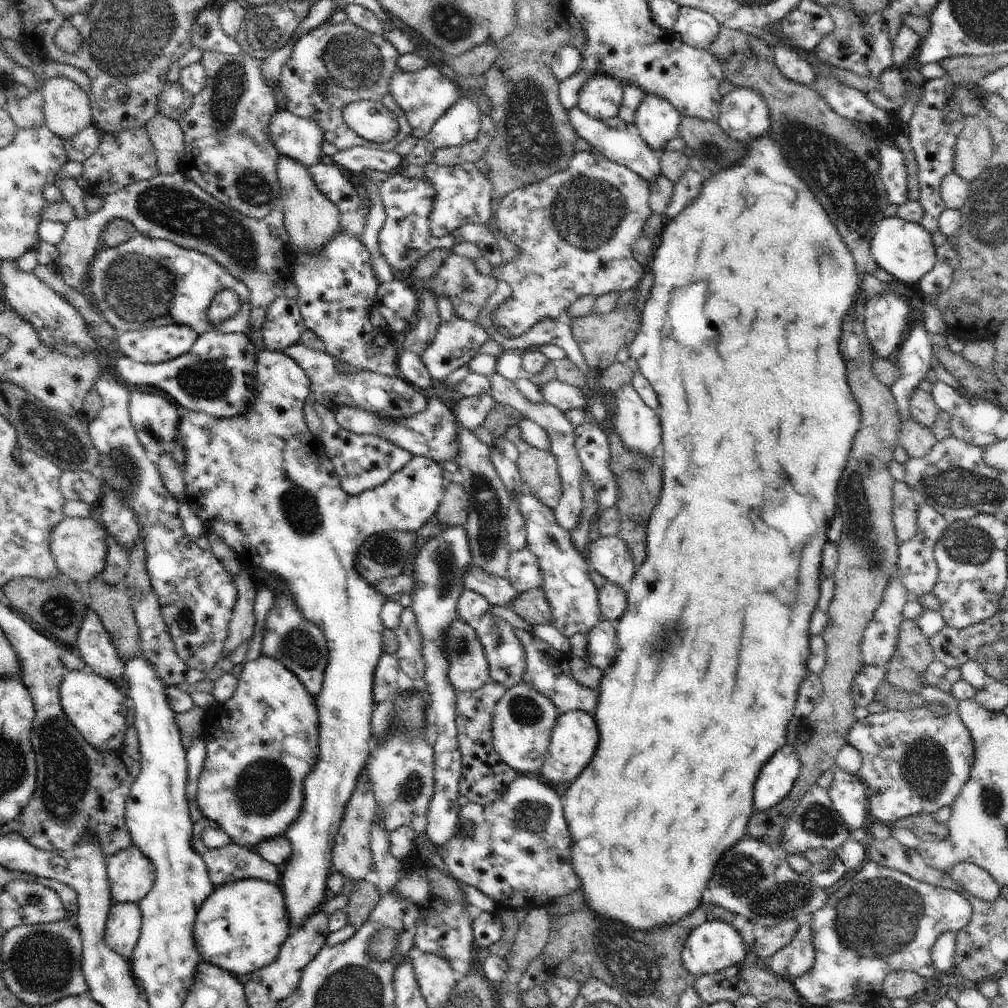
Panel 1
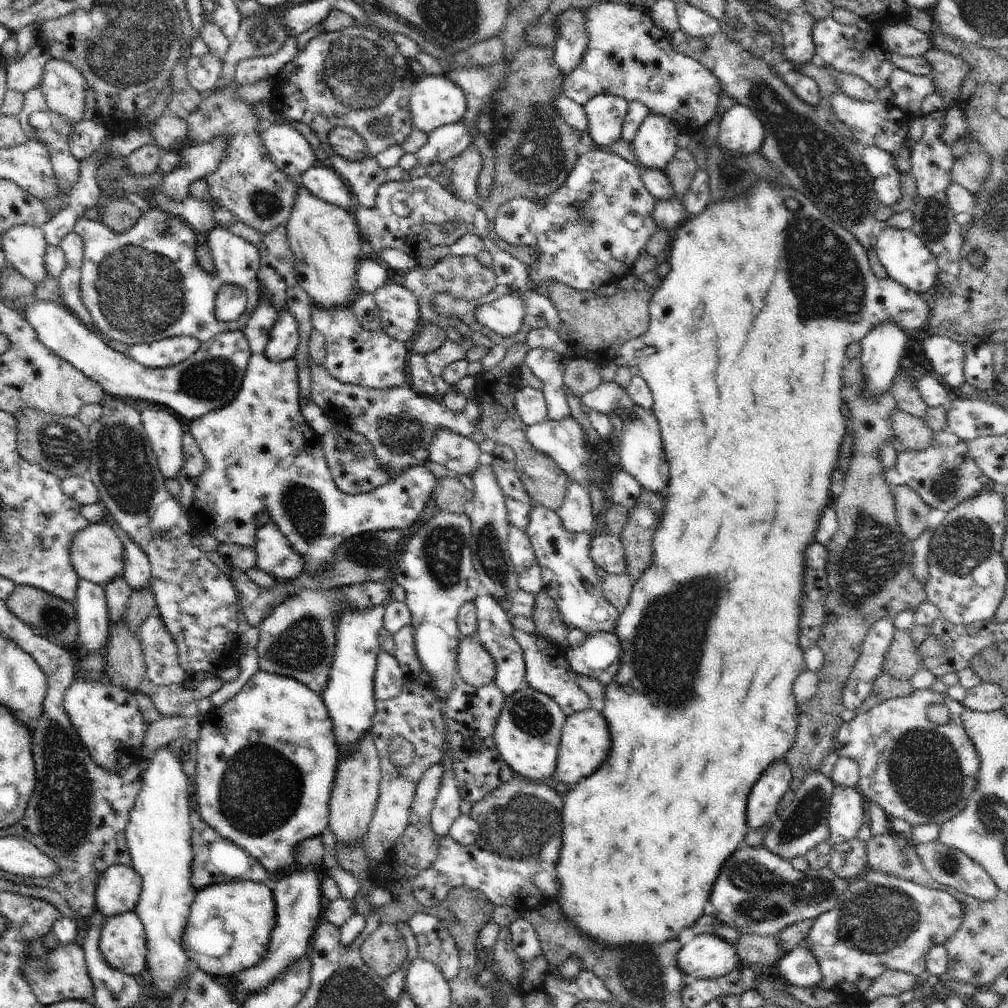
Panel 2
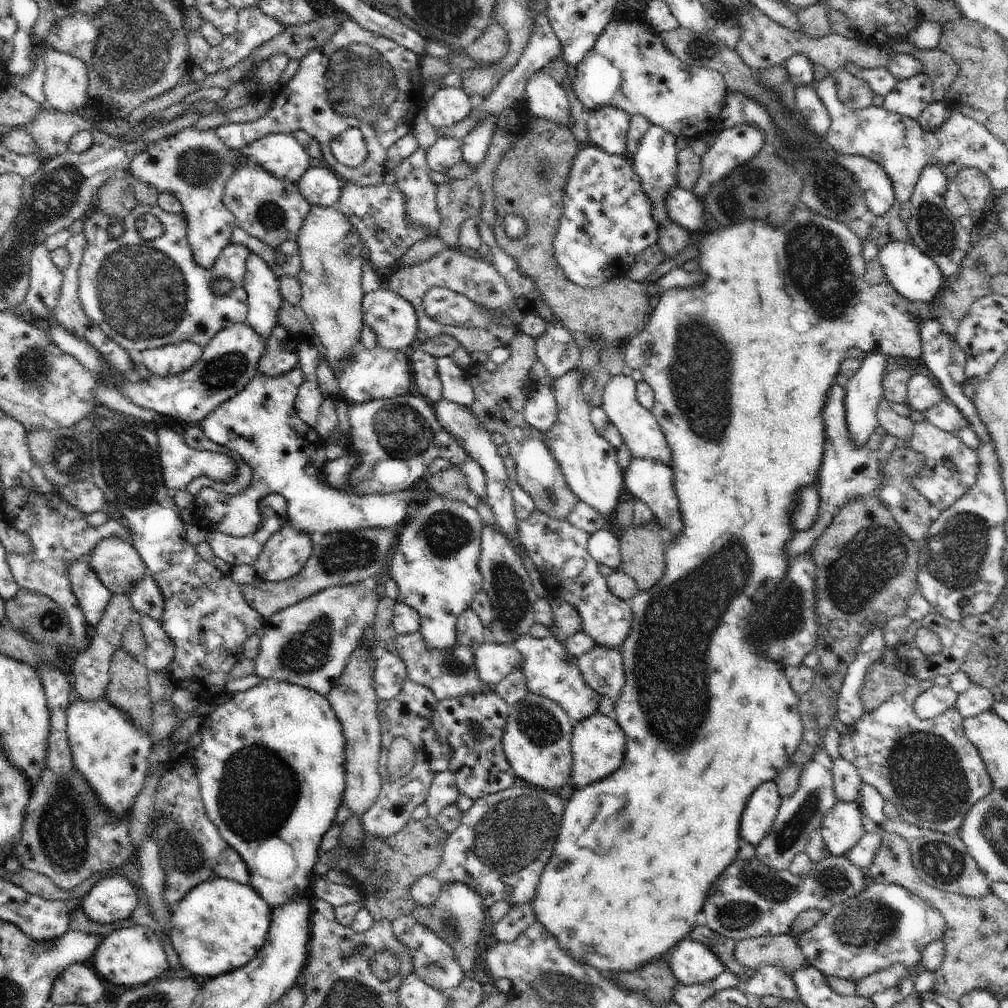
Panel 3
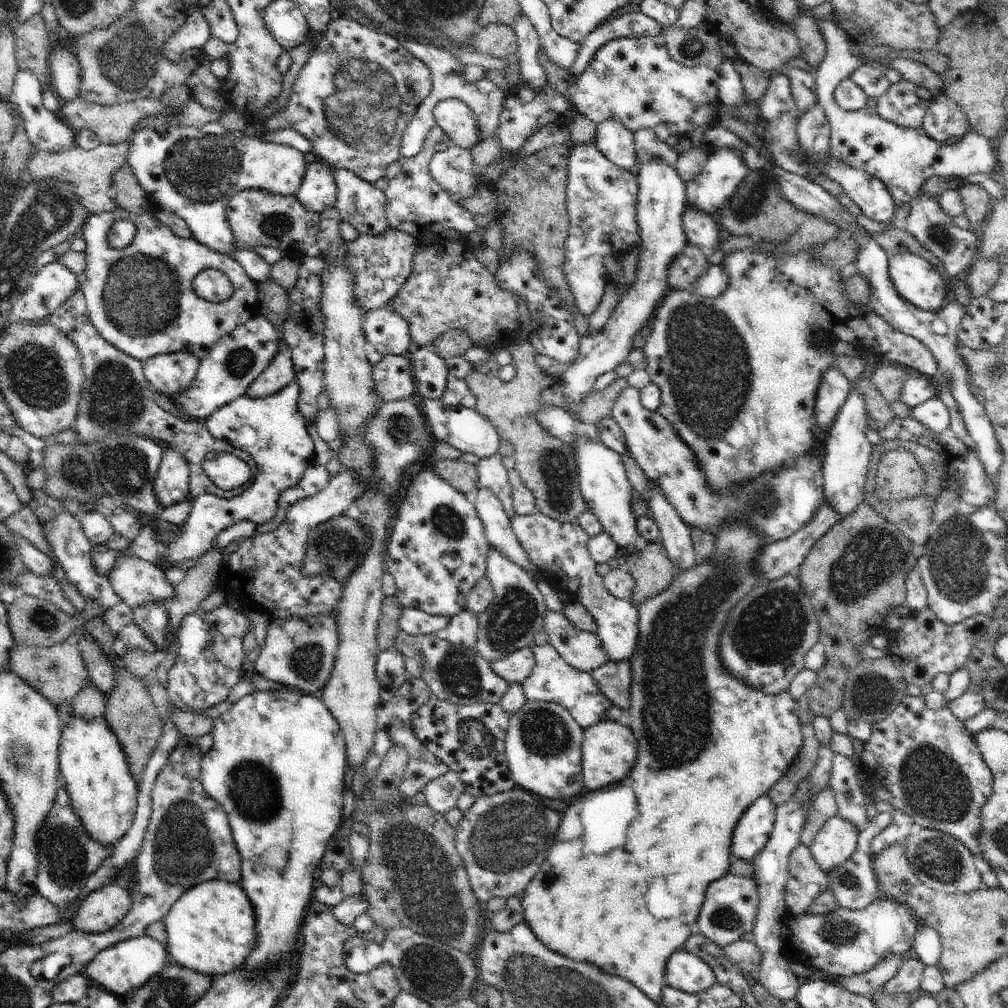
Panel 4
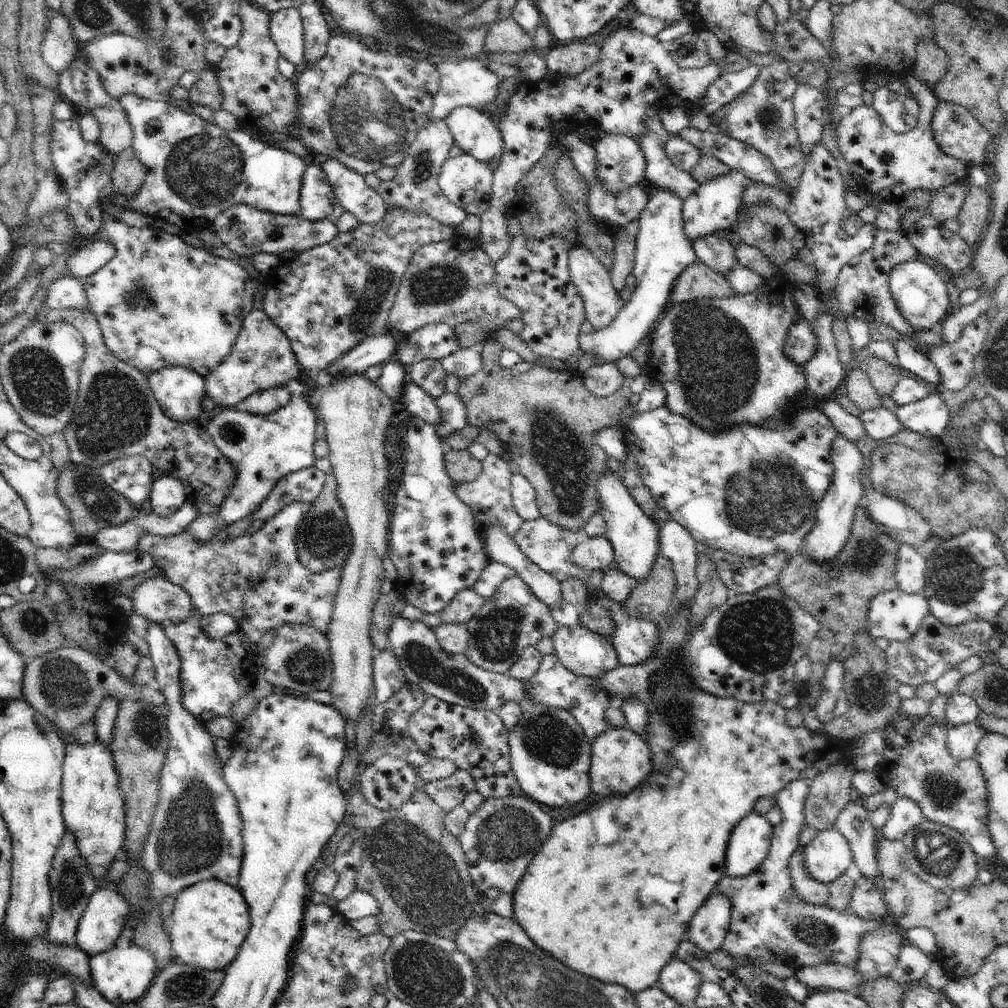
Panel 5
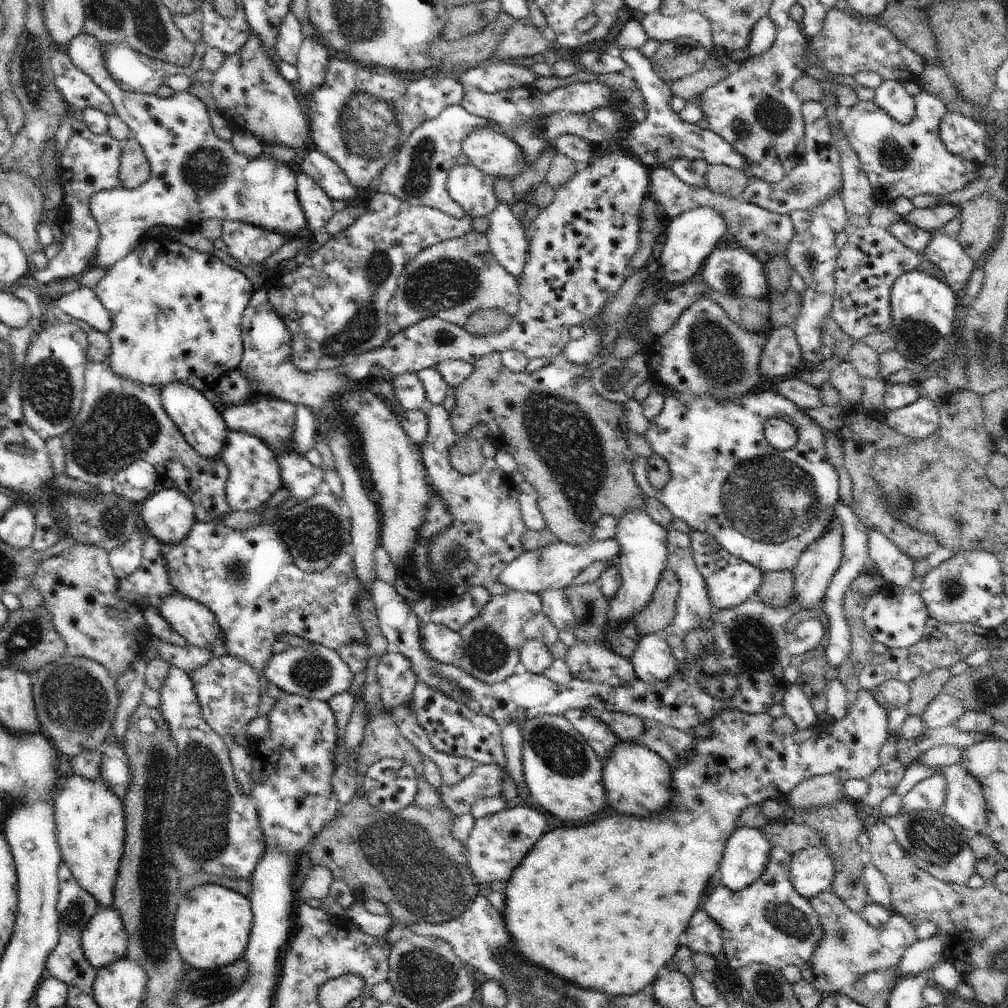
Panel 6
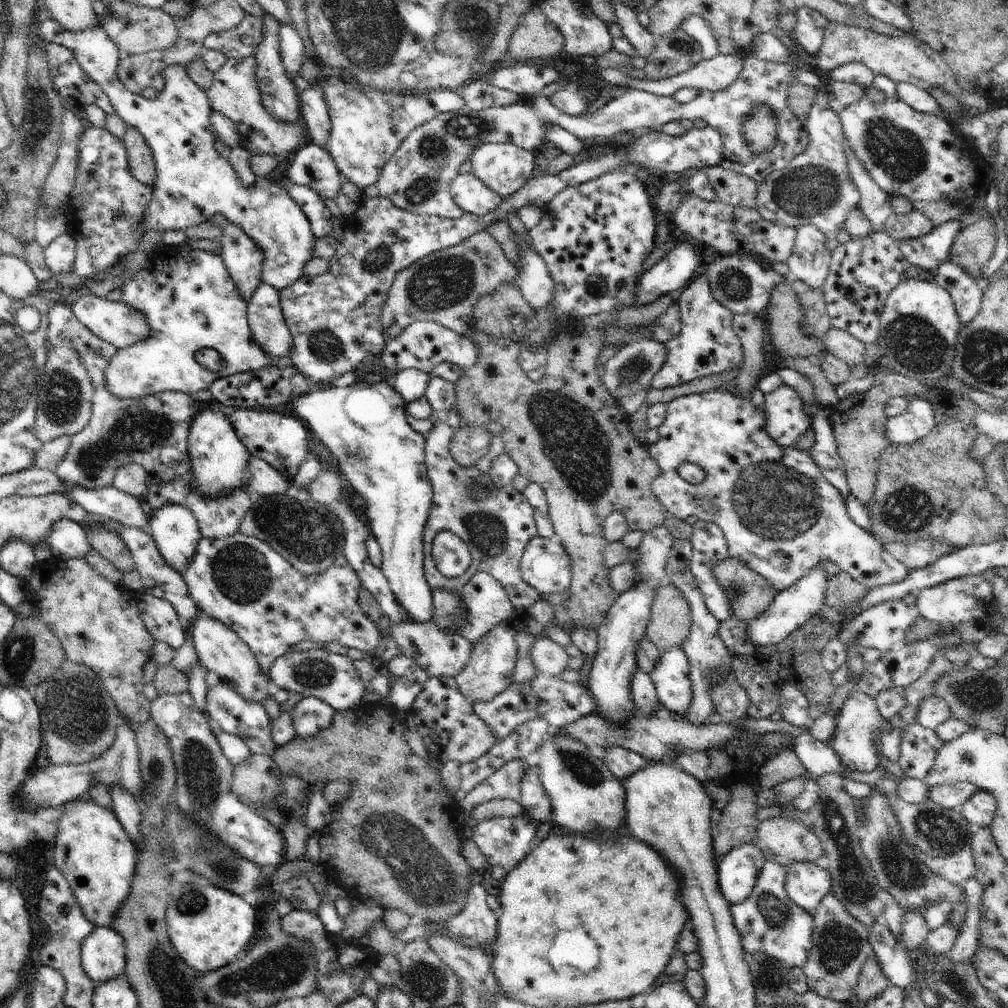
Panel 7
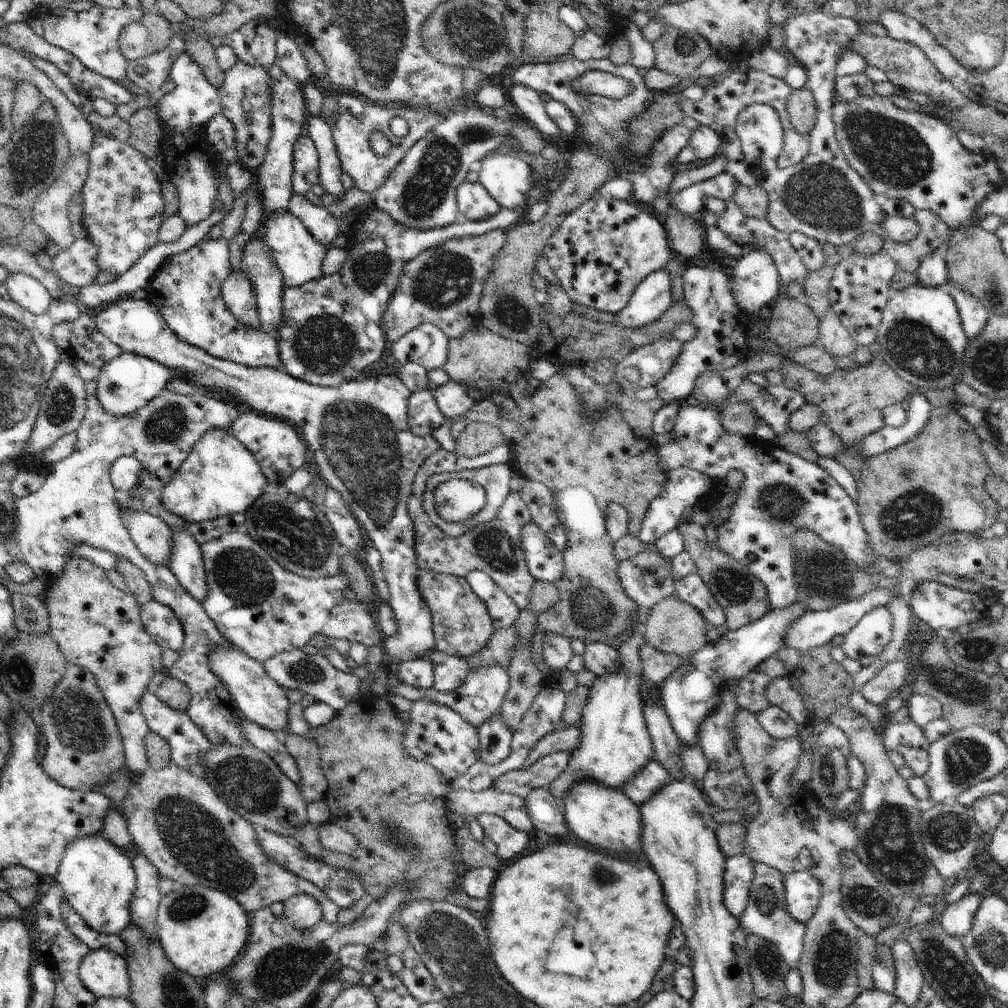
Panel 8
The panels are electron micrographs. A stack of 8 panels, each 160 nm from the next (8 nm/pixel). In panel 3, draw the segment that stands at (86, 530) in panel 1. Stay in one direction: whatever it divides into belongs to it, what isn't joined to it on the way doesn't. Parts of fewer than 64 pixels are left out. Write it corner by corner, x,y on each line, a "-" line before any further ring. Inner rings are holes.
117,538
101,540
88,560
110,592
128,598
147,571
146,563
134,546

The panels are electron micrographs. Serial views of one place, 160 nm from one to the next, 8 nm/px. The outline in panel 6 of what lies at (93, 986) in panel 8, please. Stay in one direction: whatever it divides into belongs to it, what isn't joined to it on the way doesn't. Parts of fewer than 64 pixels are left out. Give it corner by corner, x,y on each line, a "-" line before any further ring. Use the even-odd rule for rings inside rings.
115,909
99,910
81,934
85,959
97,970
122,959
127,951
128,935

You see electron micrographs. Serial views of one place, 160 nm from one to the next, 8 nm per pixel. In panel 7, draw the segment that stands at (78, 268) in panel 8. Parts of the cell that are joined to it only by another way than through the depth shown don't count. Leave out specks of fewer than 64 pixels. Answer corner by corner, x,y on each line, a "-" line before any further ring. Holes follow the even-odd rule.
67,232
60,233
44,251
45,263
50,271
68,274
75,270
77,242

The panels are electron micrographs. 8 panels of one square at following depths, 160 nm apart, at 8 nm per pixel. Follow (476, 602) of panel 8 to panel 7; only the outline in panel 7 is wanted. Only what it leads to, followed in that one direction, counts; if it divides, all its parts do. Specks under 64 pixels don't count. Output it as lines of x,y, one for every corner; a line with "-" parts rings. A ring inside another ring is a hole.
434,589
433,617
434,624
448,633
456,633
457,629
468,621
467,604
460,591

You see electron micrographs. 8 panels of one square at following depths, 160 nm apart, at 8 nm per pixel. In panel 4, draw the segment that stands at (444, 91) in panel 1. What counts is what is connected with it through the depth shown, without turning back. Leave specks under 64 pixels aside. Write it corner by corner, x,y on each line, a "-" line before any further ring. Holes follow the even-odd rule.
444,99
434,107
433,114
437,125
449,136
449,142
463,149
472,150
479,143
479,126
477,116
472,109
460,99

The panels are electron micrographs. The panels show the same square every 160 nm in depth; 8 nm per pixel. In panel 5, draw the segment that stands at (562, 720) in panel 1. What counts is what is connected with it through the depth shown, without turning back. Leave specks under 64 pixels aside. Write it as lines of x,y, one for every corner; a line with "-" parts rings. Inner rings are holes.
611,728
598,734
590,743
591,760
590,788
592,793
600,798
606,796
626,796
636,790
652,772
652,754
648,744
636,732
625,728

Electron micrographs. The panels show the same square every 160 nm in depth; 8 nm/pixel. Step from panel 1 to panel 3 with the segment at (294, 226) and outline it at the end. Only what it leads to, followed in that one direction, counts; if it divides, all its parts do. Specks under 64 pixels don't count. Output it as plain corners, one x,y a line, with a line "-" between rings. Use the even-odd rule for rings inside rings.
314,204
311,205
310,212
296,240
302,261
302,268
296,276
301,282
302,291
299,306
311,322
312,332
322,344
325,360
334,373
341,373
353,361
353,357
361,346
360,334
365,325
361,304
365,292
362,291
360,284
362,276
360,241
360,233
350,224
347,216
334,207

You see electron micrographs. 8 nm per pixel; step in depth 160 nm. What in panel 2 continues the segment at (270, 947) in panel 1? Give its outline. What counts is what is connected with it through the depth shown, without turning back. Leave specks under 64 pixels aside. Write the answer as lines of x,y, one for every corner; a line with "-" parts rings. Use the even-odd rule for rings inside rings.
236,880
230,883
212,884
198,891
190,908
190,920
186,924
182,938
182,948
188,954
194,968
204,970
214,977
234,977
264,958
270,946
272,930
276,928
276,900
269,883

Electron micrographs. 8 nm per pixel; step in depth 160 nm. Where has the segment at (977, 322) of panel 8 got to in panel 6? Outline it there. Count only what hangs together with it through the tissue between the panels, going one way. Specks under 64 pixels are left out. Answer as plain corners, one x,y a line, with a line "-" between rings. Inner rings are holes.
940,228
932,230
930,234
932,234
932,240
926,246
926,250
924,250
925,259
938,266
938,269
944,274
942,280
948,287
955,287
958,290
962,289
970,281
977,263
972,261
972,258
964,252
956,237
950,237

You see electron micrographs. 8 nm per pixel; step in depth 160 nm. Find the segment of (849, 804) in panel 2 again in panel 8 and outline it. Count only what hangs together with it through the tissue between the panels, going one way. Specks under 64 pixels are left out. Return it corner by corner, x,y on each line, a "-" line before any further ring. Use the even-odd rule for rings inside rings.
804,869
783,875
783,885
789,915
796,922
806,924
818,908
823,893
820,881

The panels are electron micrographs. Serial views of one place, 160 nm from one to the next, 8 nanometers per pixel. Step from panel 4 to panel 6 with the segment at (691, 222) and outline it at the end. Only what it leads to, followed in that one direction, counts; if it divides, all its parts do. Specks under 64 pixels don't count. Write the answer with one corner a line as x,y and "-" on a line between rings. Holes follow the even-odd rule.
714,248
702,265
700,278
710,284
710,288
734,296
734,298
767,299
769,284
766,278
765,265
760,263
752,253
744,248

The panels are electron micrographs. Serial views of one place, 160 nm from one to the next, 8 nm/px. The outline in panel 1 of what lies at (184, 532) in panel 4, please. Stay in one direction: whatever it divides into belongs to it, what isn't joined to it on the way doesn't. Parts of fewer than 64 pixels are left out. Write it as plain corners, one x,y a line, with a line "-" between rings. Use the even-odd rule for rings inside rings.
264,348
258,349
256,351
256,356
257,361
255,366
255,381
253,382
253,399
248,405
248,410
237,414
236,416
226,418
216,418
215,416
196,411
182,412
176,441
180,441
185,448
186,460
183,477
185,480
187,496
186,503
191,506
194,514
204,522
206,530
211,529
216,532
221,539
224,539
224,542
230,546
230,548
235,550
240,561
244,564
244,567
248,568
250,576
259,585
266,585
267,583
255,576
256,569
271,572
273,575
280,577
287,584
300,612
322,630
327,642
327,649
329,652
328,664
323,678
323,687
319,692
318,698
315,698
316,702
318,702
319,714
319,757
313,771
309,773
304,781
303,811
296,819
296,822
292,823
292,826
286,831
285,835
290,839
293,851
290,860
281,868
282,872
280,874
280,887
283,892
287,915
289,916
289,931
295,933
299,928
304,926
304,923
306,923
313,913
318,911
320,906
322,906
322,903
324,903
327,880
332,873
332,851
335,845
335,836
338,832
340,821
343,819
348,800
351,799
354,785
359,779
360,771
362,770
362,767
366,766
366,762
371,756
371,748
369,746
372,728
371,718
374,707
376,706
373,699
373,676
375,668
377,667
377,662
383,653
382,631
385,629
385,626
382,624
381,608
388,598
383,594
380,594
379,591
374,588
374,585
366,582
366,580
356,572
356,551
359,549
360,544
364,542
365,538
376,533
390,531
415,533
417,530
420,530
428,520
435,517
434,514
436,514
438,505
444,496
445,483
447,481
442,475
442,464
434,462
433,460
430,460
430,458
423,457
422,455
413,455
411,461
408,462
404,468
396,471
384,484
377,486
375,489
365,490
364,492
361,492
360,495
349,495
347,492
344,492
344,489
341,487
340,477
336,474
332,461
326,456
320,439
310,432
305,421
303,408
305,401
311,398
310,379
306,376
305,370
286,353
269,351

